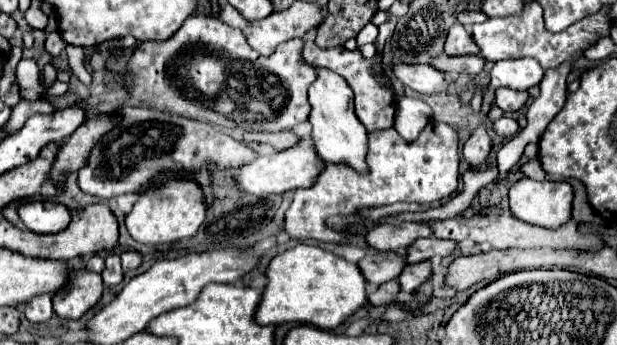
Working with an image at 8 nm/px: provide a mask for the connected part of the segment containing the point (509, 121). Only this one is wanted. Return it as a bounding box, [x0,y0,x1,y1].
[493,116,519,140]

